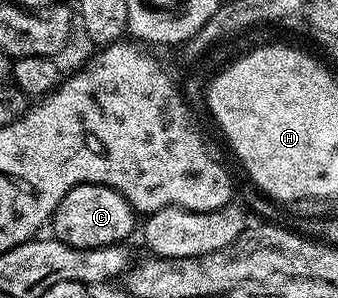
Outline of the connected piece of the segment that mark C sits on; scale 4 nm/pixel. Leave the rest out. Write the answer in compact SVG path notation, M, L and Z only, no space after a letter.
M78 184L57 206L51 215L49 228L52 228L54 239L65 242L74 248L104 248L110 244L126 241L131 231L136 231L136 213L131 203L117 190L100 184Z

